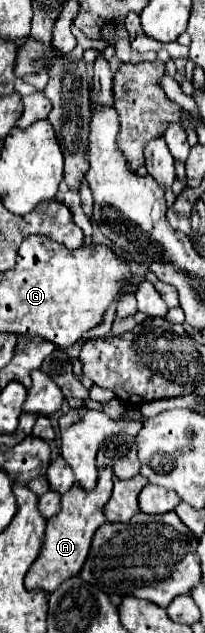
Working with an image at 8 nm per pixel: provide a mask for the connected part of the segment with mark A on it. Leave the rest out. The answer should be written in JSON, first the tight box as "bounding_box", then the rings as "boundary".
{"bounding_box":[25,469,113,593],"boundary":[[[103,469],[103,471],[99,471],[97,487],[91,493],[81,489],[79,485],[73,485],[71,491],[67,491],[61,497],[61,511],[59,511],[59,515],[51,517],[47,521],[45,541],[39,551],[39,557],[35,559],[35,563],[31,565],[31,569],[25,575],[27,591],[41,589],[45,593],[53,593],[65,579],[71,579],[81,571],[81,567],[87,559],[89,547],[91,547],[93,533],[99,529],[99,525],[103,525],[107,521],[103,515],[103,507],[109,501],[111,491],[113,491],[111,479],[113,479],[111,469]]]}

